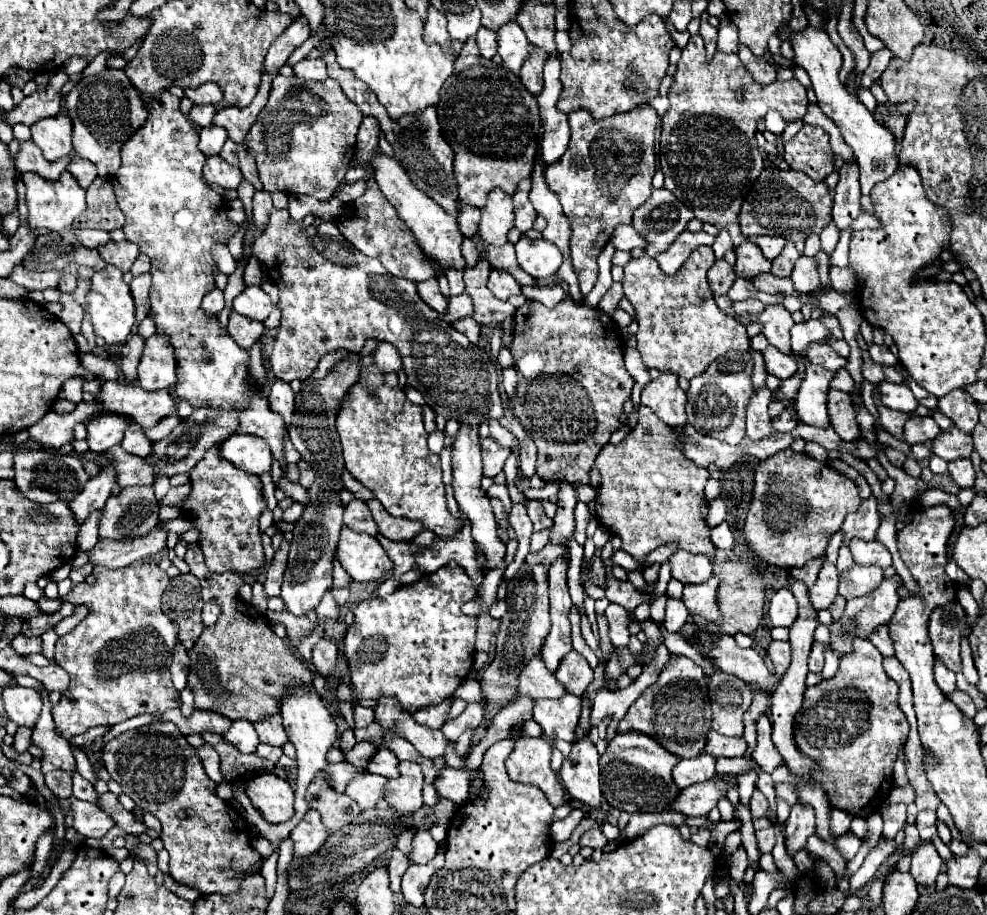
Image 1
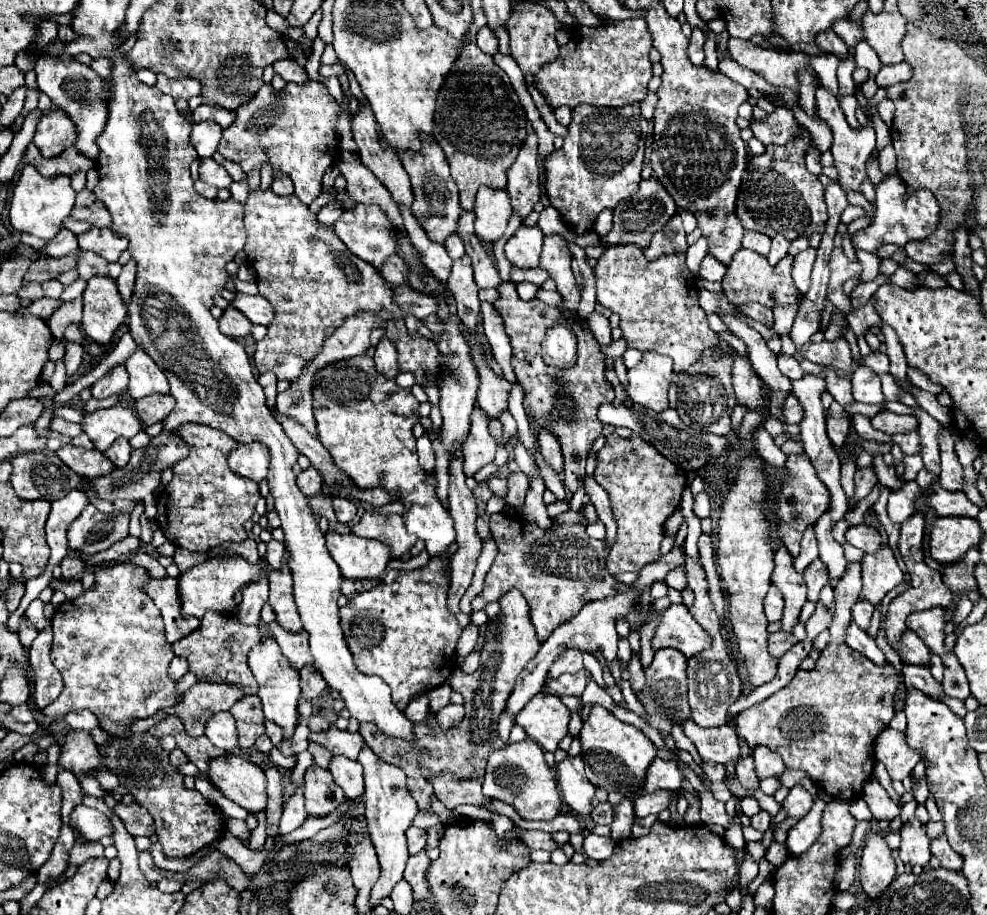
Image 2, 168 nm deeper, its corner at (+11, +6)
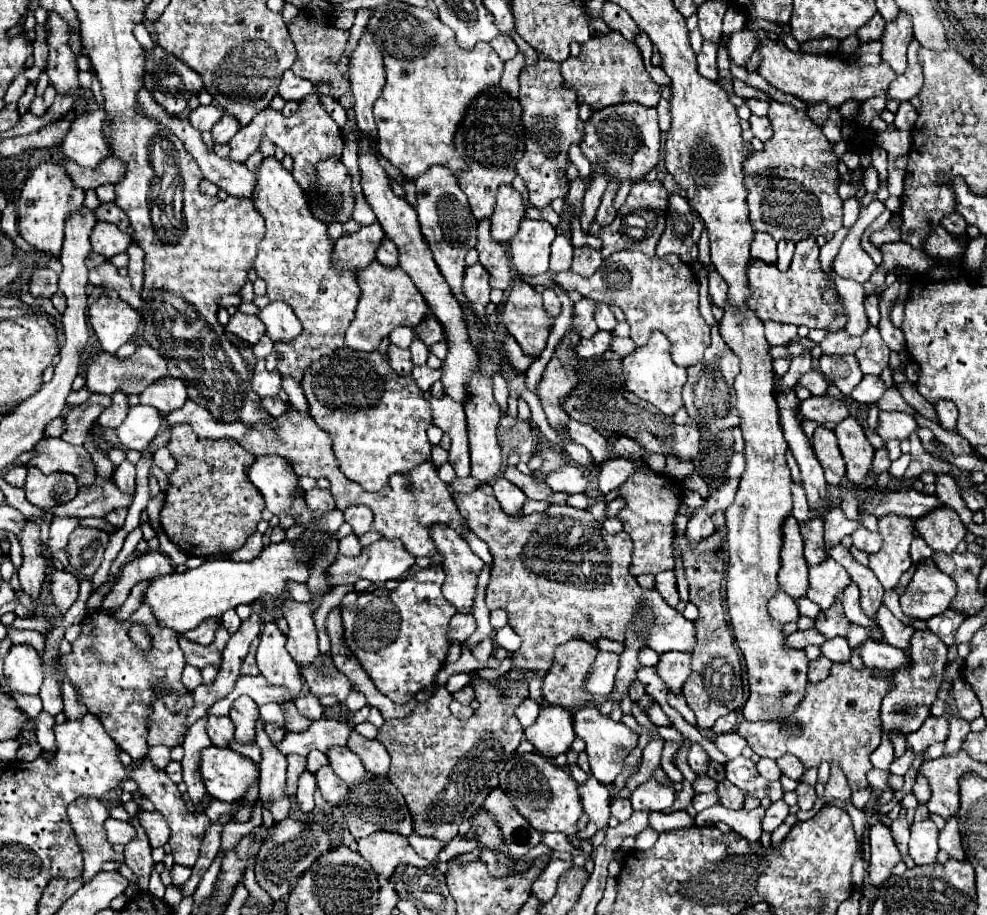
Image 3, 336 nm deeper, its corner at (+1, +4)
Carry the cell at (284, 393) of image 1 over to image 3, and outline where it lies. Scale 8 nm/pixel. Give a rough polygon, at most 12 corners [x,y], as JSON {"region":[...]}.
{"region":[[256,367],[252,389],[260,397],[280,391],[280,373]]}

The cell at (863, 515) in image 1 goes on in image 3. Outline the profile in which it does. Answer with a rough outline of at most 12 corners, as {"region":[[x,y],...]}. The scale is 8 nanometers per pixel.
{"region":[[876,449],[872,473],[878,477],[890,469],[888,449]]}

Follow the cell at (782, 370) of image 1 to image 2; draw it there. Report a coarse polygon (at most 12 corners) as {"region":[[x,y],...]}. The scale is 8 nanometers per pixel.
{"region":[[778,355],[778,369],[788,379],[800,379],[806,373],[798,361]]}

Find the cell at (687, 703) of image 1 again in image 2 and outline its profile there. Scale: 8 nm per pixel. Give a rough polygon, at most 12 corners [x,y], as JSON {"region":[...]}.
{"region":[[658,649],[644,721],[666,735],[690,719],[686,663]]}

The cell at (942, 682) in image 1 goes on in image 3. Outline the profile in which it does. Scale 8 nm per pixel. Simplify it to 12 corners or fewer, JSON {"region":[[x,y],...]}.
{"region":[[886,605],[876,611],[886,643],[908,649],[914,629],[904,625]]}

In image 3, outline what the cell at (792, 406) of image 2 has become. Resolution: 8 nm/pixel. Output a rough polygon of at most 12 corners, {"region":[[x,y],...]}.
{"region":[[832,395],[800,403],[804,419],[840,423],[850,415],[846,403]]}

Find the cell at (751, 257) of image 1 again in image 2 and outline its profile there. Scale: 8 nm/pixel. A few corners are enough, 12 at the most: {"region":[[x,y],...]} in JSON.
{"region":[[740,249],[722,279],[732,305],[796,305],[792,257]]}

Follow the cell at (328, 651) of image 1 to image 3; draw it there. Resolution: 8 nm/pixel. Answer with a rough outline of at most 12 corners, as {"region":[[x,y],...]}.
{"region":[[312,693],[298,699],[302,717],[318,721],[322,705]]}

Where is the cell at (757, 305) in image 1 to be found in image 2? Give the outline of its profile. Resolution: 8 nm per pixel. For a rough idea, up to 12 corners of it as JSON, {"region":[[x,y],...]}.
{"region":[[746,303],[736,307],[754,321],[770,323],[772,309],[760,303]]}

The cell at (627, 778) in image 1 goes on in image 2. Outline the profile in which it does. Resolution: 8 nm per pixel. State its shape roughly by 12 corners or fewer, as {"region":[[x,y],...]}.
{"region":[[594,705],[580,731],[594,787],[638,799],[656,745]]}

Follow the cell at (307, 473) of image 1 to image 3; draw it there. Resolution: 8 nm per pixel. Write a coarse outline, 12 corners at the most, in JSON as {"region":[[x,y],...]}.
{"region":[[314,487],[306,491],[308,509],[322,517],[334,509],[330,491]]}

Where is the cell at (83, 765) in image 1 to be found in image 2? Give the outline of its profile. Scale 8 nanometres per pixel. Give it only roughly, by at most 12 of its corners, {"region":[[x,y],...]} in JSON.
{"region":[[78,775],[84,793],[104,797],[100,787],[94,775]]}

